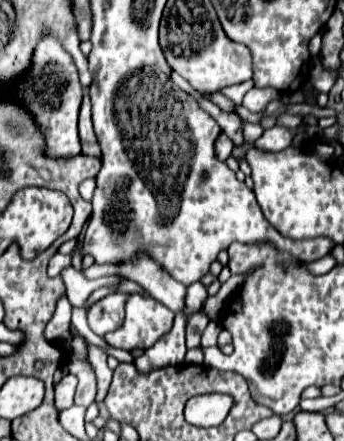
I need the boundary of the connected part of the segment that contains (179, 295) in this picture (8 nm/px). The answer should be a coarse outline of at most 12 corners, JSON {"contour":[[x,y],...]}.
{"contour":[[132,261],[110,269],[92,265],[86,279],[134,277],[174,313],[186,307],[186,287],[154,261]]}

